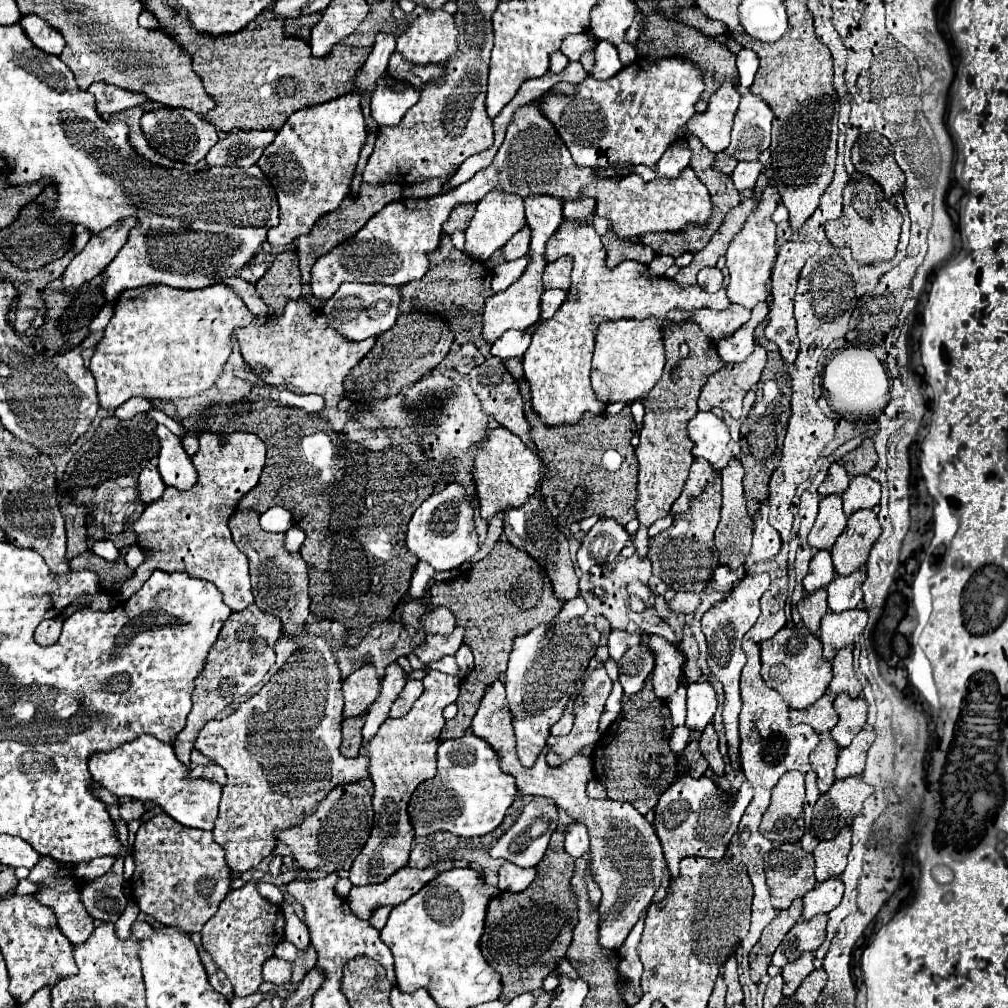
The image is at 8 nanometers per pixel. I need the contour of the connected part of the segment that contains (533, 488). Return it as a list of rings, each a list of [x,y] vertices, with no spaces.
[[[487,428],[485,438],[469,448],[473,460],[473,482],[477,490],[481,518],[489,520],[491,516],[505,512],[509,508],[521,508],[543,484],[547,478],[547,466],[541,454],[529,448],[517,434],[507,428]]]

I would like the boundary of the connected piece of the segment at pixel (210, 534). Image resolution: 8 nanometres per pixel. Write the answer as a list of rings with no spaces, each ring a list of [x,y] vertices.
[[[233,432],[231,442],[221,442],[221,438],[217,434],[201,434],[201,448],[191,458],[191,462],[195,464],[195,470],[197,470],[195,486],[187,492],[167,486],[163,496],[159,500],[153,500],[145,508],[141,518],[135,522],[135,532],[139,538],[137,544],[143,548],[147,560],[135,570],[131,580],[127,580],[127,584],[123,584],[121,598],[129,600],[141,588],[141,584],[149,578],[149,574],[157,568],[163,572],[187,572],[193,578],[213,582],[219,588],[219,592],[223,594],[225,604],[233,612],[241,612],[247,608],[247,604],[253,604],[249,568],[247,568],[247,556],[243,552],[239,552],[239,548],[231,540],[227,522],[235,514],[237,504],[243,498],[243,494],[249,492],[261,476],[261,470],[265,464],[265,444],[255,434],[249,434],[249,432]]]

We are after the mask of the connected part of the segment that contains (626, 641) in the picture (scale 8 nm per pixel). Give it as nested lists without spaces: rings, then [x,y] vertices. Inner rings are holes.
[[[611,630],[611,636],[609,636],[609,654],[611,654],[611,660],[619,662],[623,658],[623,654],[637,646],[641,642],[641,636],[639,634],[633,634],[629,636],[627,632],[623,630]]]

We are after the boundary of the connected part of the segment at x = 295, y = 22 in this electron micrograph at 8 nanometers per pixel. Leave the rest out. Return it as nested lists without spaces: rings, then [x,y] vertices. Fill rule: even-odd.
[[[309,14],[309,16],[299,16],[299,18],[291,18],[291,20],[285,20],[285,28],[283,32],[291,38],[301,38],[305,42],[309,42],[311,38],[311,28],[313,24],[319,20],[321,14]]]

